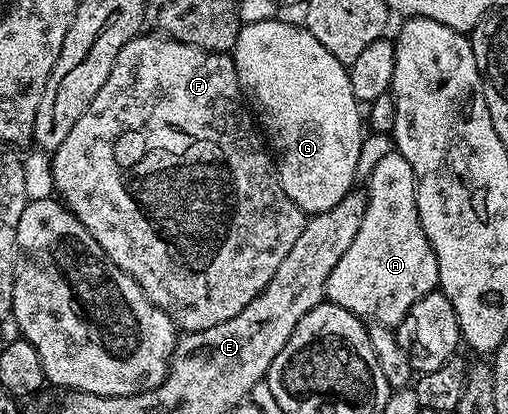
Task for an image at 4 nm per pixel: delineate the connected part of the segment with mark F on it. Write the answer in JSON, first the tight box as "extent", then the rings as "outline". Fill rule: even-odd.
{"extent":[52,33,308,333],"outline":[[[139,33],[135,39],[128,41],[128,45],[124,45],[124,49],[120,49],[120,57],[116,57],[116,65],[112,65],[108,81],[104,81],[100,93],[96,93],[92,105],[84,109],[84,117],[72,125],[60,149],[52,152],[54,190],[64,200],[71,214],[87,227],[92,237],[96,237],[96,245],[104,249],[107,257],[124,274],[131,275],[138,282],[148,301],[159,307],[173,321],[175,328],[186,333],[203,331],[212,329],[212,325],[220,325],[220,321],[236,317],[244,305],[251,303],[266,288],[268,281],[272,281],[272,273],[280,269],[280,261],[284,261],[292,245],[296,245],[308,216],[295,205],[292,197],[288,197],[288,193],[284,193],[280,185],[271,152],[256,126],[251,108],[244,102],[244,92],[238,84],[233,58],[229,54],[205,51],[158,33],[146,34]]]}

